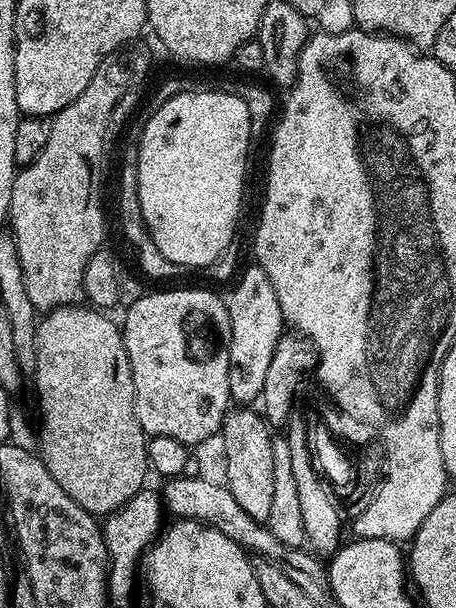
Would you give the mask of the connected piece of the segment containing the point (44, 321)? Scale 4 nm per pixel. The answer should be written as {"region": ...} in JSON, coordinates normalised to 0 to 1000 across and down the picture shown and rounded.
{"region":[[[173,498],[147,500],[140,507],[116,507],[110,513],[99,513],[86,521],[79,548],[83,563],[79,564],[79,581],[83,595],[75,623],[79,623],[79,651],[88,656],[88,737],[83,748],[96,757],[101,770],[118,783],[123,793],[145,813],[154,816],[180,836],[193,840],[208,852],[235,852],[265,836],[294,813],[303,813],[307,804],[318,801],[322,783],[329,783],[325,768],[325,717],[311,707],[303,694],[298,679],[298,663],[294,661],[294,622],[285,609],[285,589],[276,582],[272,567],[272,548],[265,535],[243,526],[243,518],[213,510],[200,503],[175,507]]]}

